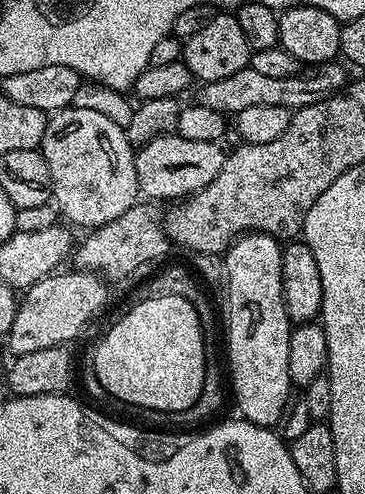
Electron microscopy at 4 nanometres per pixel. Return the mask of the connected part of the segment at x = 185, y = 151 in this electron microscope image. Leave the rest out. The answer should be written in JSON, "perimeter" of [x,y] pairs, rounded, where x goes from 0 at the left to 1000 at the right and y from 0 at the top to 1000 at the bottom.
{"perimeter":[[[447,271],[411,283],[397,296],[370,306],[373,374],[381,391],[405,401],[471,401],[501,405],[521,393],[537,393],[564,372],[608,348],[608,332],[619,318],[603,287],[564,283],[510,283],[499,273]]]}

